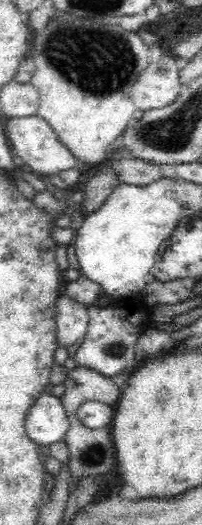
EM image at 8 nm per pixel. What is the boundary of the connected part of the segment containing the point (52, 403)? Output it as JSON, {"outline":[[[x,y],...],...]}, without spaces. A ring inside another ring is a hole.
{"outline":[[[43,393],[28,410],[25,431],[28,438],[37,445],[48,446],[60,442],[68,429],[66,411],[59,398]]]}

